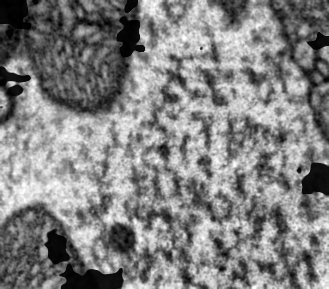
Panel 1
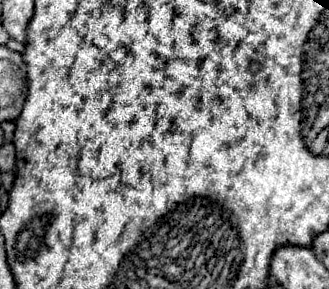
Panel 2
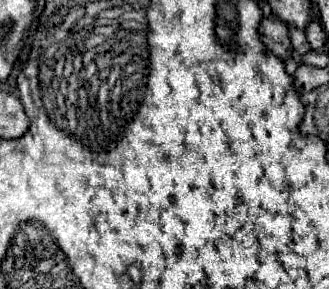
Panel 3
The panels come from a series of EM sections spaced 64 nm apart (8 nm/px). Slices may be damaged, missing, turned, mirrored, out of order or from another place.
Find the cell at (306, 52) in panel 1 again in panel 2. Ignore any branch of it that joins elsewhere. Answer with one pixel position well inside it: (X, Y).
(3, 159)

